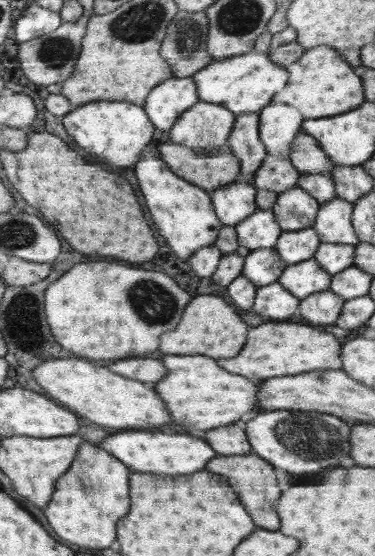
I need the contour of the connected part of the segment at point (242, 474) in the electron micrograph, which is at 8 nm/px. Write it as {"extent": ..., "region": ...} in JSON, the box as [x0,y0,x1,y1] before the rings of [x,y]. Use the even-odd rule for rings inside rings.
{"extent":[207,452,281,530],"region":[[[254,452],[247,456],[235,456],[235,458],[219,456],[219,458],[215,458],[215,462],[211,462],[211,466],[207,466],[207,470],[223,474],[227,478],[227,482],[231,482],[231,486],[235,486],[235,490],[239,490],[239,498],[243,498],[243,506],[247,506],[247,510],[251,510],[251,514],[255,514],[255,522],[259,522],[259,528],[267,528],[267,530],[279,528],[279,518],[273,510],[273,502],[277,502],[277,498],[281,497],[281,490],[277,488],[275,470],[270,463],[266,462],[266,459]]]}

